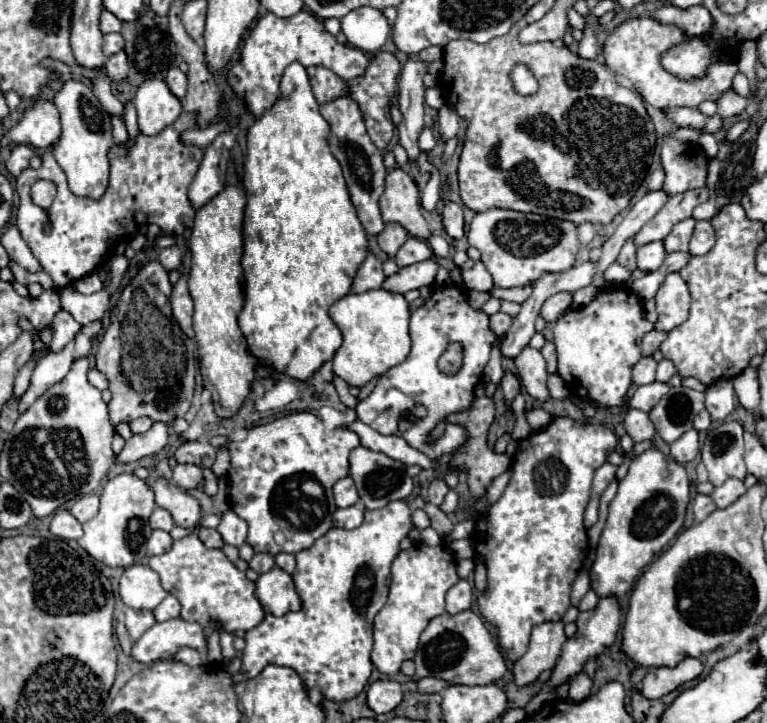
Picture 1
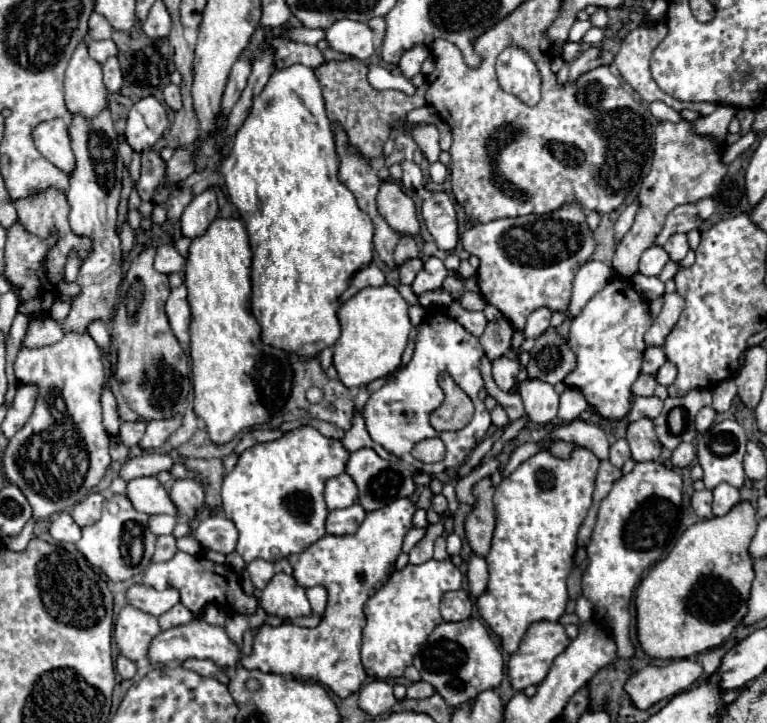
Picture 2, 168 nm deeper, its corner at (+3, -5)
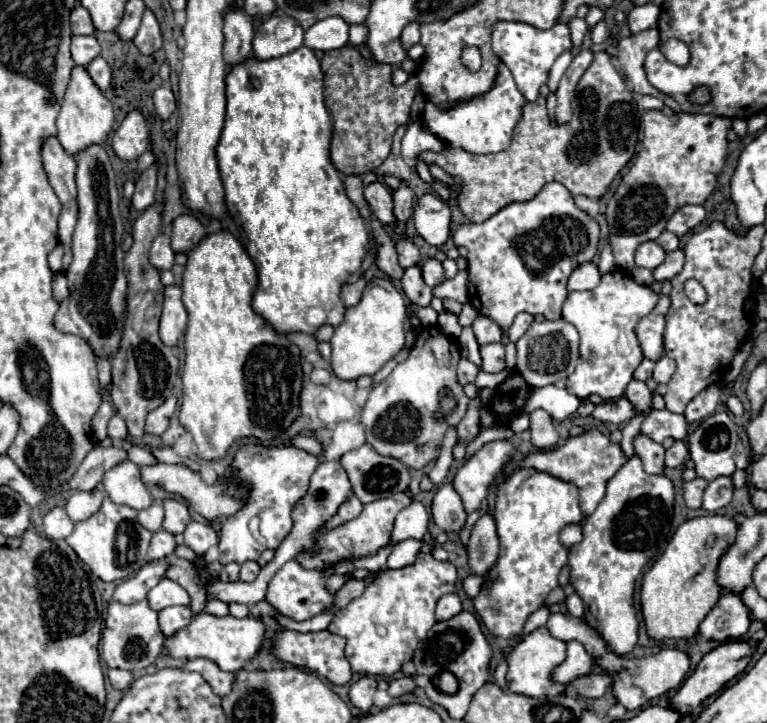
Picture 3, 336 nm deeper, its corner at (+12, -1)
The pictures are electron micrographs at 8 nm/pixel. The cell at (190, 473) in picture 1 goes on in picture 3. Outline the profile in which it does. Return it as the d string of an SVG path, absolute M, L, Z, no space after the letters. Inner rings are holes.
M166 498L164 500L164 510L166 510L166 516L164 516L162 528L168 530L168 532L172 532L172 534L184 532L184 528L192 520L190 514L188 514L186 504L180 502L180 500L176 500L176 498Z

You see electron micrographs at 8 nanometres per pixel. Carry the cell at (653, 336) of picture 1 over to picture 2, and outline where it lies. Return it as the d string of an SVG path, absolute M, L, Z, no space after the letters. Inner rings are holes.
M647 348L645 350L645 356L643 356L643 368L641 368L641 372L643 374L655 374L659 368L661 368L661 364L665 364L665 352L663 352L663 348Z

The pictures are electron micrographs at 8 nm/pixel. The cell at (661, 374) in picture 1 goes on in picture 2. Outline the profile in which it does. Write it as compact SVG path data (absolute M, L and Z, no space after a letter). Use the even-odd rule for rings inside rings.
M665 362L661 368L659 368L659 372L657 372L657 382L659 384L663 384L663 386L669 386L669 384L673 384L673 380L675 380L675 376L677 376L677 366L673 364L673 362Z

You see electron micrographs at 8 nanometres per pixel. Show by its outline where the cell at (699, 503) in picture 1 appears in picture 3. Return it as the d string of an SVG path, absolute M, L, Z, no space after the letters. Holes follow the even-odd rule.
M694 478L692 482L684 482L684 502L688 508L702 506L702 494L704 494L706 486L708 486L708 482L704 478Z

